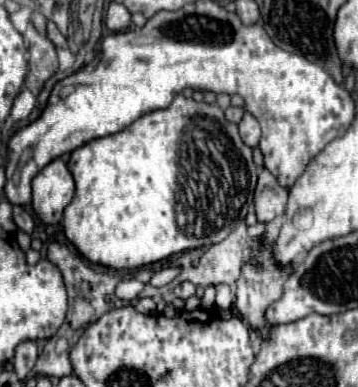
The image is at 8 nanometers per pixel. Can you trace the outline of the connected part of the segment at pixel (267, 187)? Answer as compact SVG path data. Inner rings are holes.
M268 169L260 171L256 193L254 193L256 216L260 223L270 223L274 217L284 213L286 201L288 201L288 191L290 189L282 187Z

